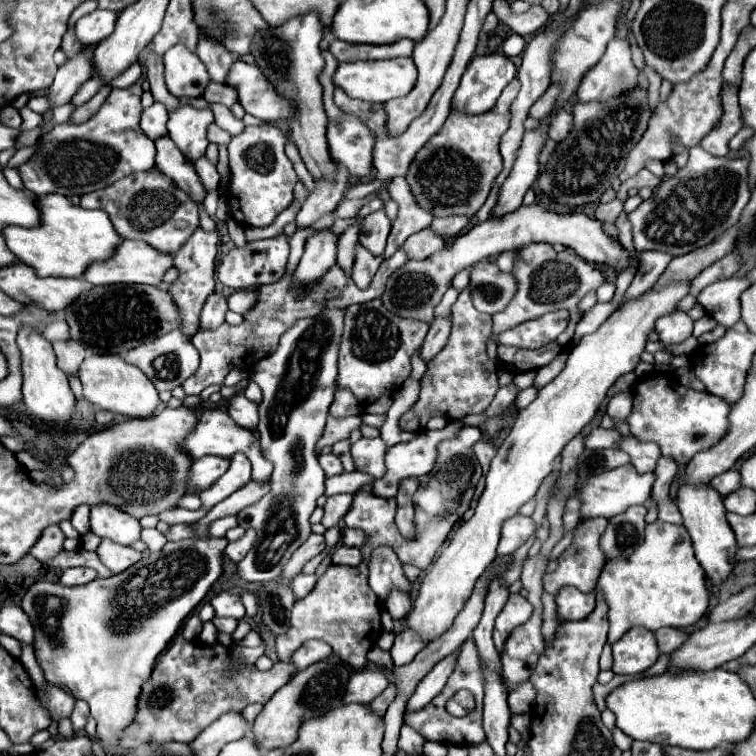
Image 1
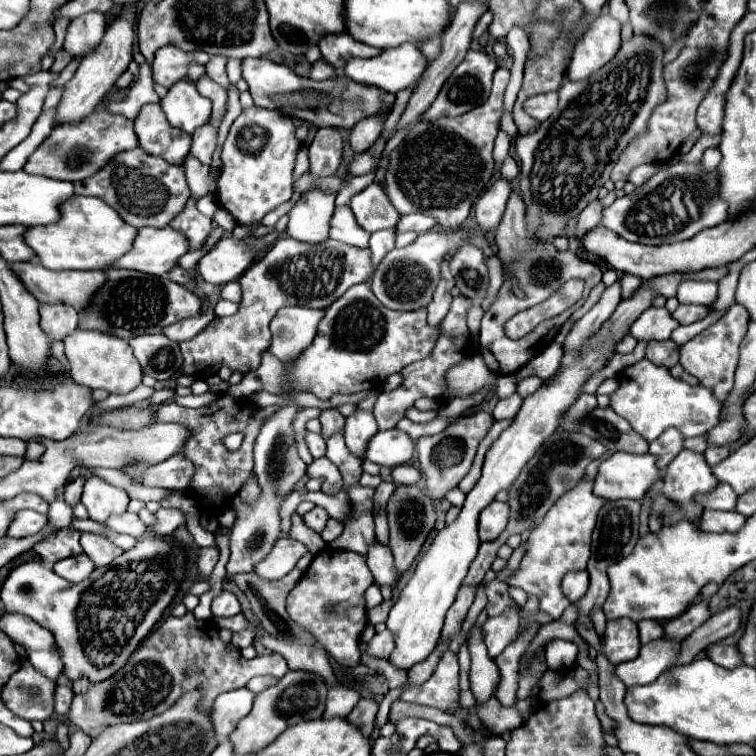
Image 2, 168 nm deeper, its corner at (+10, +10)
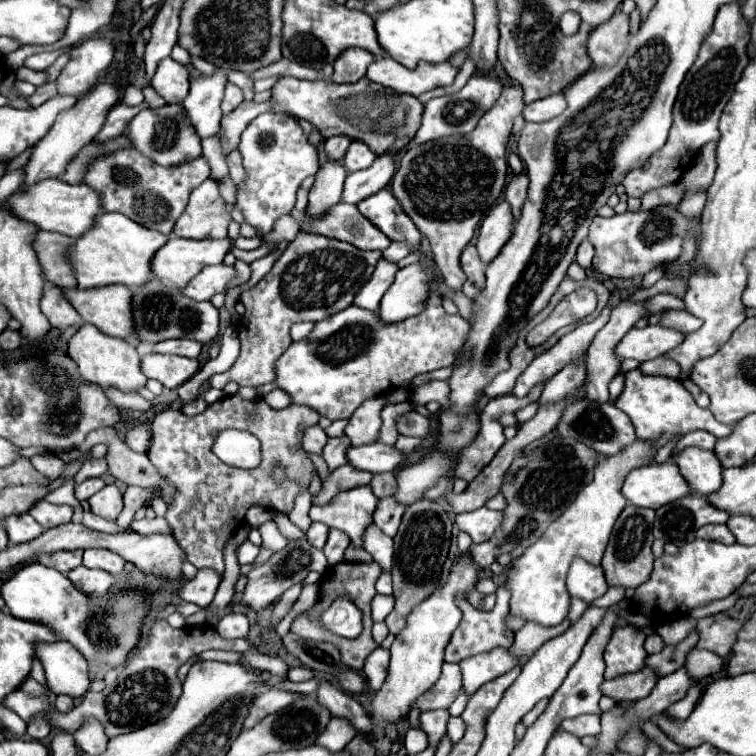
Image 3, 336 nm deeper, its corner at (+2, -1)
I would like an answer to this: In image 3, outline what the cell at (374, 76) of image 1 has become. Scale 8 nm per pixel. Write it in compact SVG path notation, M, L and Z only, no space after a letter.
M381 56L369 66L367 78L381 86L393 88L397 92L419 96L439 86L453 84L457 72L459 68L455 68L451 62L443 62L443 64L421 62L415 70L409 70L403 64L397 64L393 58Z

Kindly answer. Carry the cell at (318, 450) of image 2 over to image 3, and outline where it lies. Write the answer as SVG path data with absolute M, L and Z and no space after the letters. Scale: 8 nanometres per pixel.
M319 424L305 428L305 436L301 438L301 444L303 444L303 448L305 448L307 452L321 454L321 450L323 450L325 442L327 442L327 434L321 430L321 426L319 426Z

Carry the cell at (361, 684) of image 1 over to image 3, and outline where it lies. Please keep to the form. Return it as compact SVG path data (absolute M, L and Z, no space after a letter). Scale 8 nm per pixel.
M331 718L327 728L321 732L321 736L315 740L317 746L327 748L329 752L341 752L353 738L355 738L353 726L343 718Z

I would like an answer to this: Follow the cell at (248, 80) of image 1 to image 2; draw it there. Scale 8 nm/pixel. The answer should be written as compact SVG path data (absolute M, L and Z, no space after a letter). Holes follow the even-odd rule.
M247 57L241 63L241 77L249 85L249 93L257 107L265 107L271 111L285 113L289 117L297 117L301 121L309 121L315 127L345 127L351 129L359 119L369 113L381 113L381 109L391 109L395 95L385 93L375 87L363 87L353 83L347 77L339 77L337 81L313 81L307 77L295 75L289 67L277 65L265 57L251 59ZM305 91L305 97L303 97ZM321 93L321 101L319 101Z

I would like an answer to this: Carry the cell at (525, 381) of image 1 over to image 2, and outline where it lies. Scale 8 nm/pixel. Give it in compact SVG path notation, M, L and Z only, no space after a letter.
M501 375L497 377L497 395L503 399L503 397L509 397L511 393L517 391L517 381L515 381L515 375Z

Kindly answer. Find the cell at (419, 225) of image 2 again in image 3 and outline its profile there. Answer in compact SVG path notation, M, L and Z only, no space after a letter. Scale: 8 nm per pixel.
M391 242L391 246L383 250L383 258L387 258L389 262L399 262L407 254L409 254L409 246L405 242Z

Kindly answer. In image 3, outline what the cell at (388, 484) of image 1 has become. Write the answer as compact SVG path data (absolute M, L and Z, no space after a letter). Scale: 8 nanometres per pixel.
M381 442L347 448L347 462L353 464L353 468L367 470L371 474L393 472L401 464L401 460L403 460L401 452L397 452L393 446L387 446Z

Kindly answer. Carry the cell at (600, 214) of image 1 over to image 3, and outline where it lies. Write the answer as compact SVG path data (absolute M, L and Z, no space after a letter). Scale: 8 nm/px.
M585 240L579 248L577 248L577 258L575 258L575 262L581 266L581 268L591 268L591 260L593 260L593 254L595 254L595 250L593 250L593 246L591 246L591 242L589 240Z

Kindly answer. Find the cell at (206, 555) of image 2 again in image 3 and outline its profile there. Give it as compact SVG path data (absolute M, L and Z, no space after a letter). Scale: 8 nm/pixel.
M205 568L205 570L199 570L193 580L185 582L185 584L177 590L177 594L179 594L181 600L193 602L193 604L205 608L205 606L209 606L209 602L213 600L215 592L217 592L217 586L219 586L219 580L221 580L221 578L219 578L217 572Z

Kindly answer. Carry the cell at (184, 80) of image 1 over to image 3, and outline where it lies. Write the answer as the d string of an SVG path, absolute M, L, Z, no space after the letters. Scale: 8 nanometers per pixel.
M165 58L151 78L151 86L167 104L181 104L189 94L189 72L173 58Z

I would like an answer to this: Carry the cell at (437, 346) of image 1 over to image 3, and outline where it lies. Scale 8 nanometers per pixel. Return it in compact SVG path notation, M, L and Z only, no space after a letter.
M519 86L503 88L495 106L485 112L473 132L439 138L421 146L411 144L393 176L393 196L419 232L429 238L433 260L449 288L459 290L463 286L465 272L459 266L459 256L471 242L479 220L501 198L507 178L507 142L513 120L521 114L523 106L523 90Z

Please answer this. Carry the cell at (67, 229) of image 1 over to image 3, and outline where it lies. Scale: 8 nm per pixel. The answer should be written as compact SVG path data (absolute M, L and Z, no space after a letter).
M105 212L97 216L95 226L77 238L73 250L69 252L71 262L75 266L75 276L79 282L79 288L99 288L109 284L125 284L125 286L141 286L153 280L151 272L151 260L155 252L167 242L169 238L161 232L153 232L151 228L145 228L133 220L129 220L125 214L117 212Z

